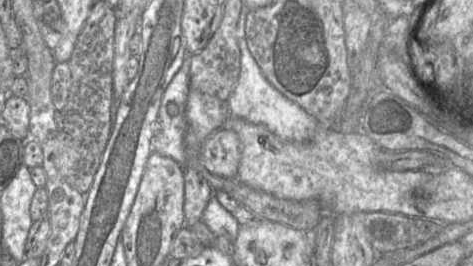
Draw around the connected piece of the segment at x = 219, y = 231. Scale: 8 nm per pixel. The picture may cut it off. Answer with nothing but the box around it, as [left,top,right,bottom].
[201,194,240,245]

